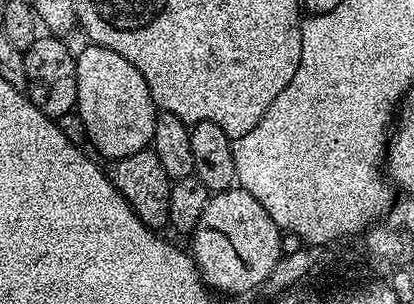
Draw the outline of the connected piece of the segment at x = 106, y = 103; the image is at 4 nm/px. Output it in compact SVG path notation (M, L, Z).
M88 43L87 48L78 49L75 57L77 66L77 98L75 103L81 122L87 131L87 140L101 155L104 161L129 158L129 154L144 151L150 145L155 129L157 109L145 86L145 78L137 74L137 66L132 66L105 50L105 46Z

